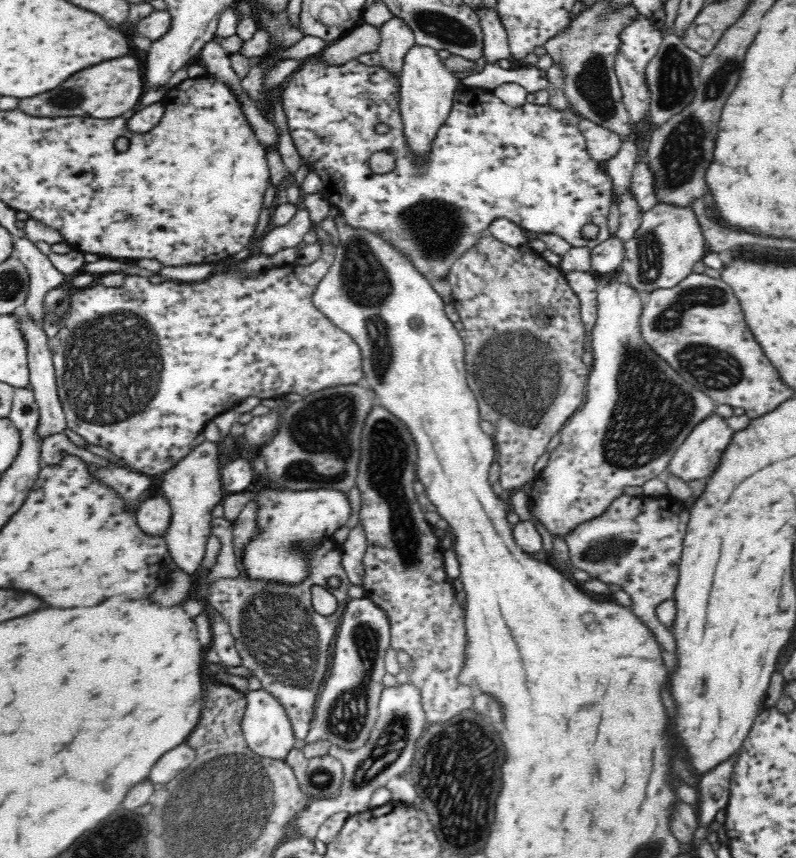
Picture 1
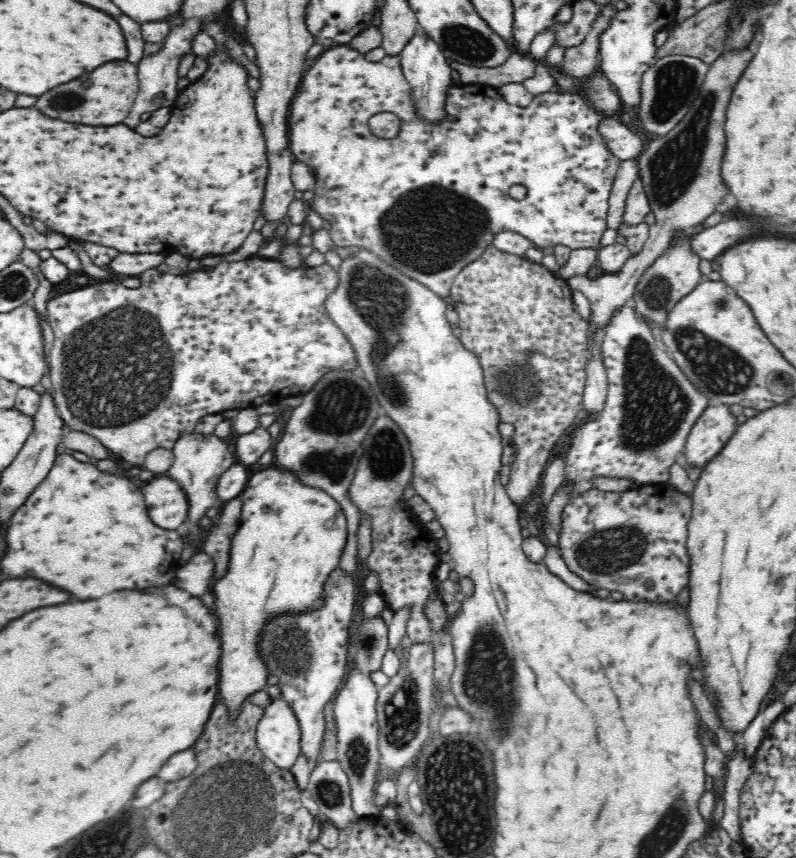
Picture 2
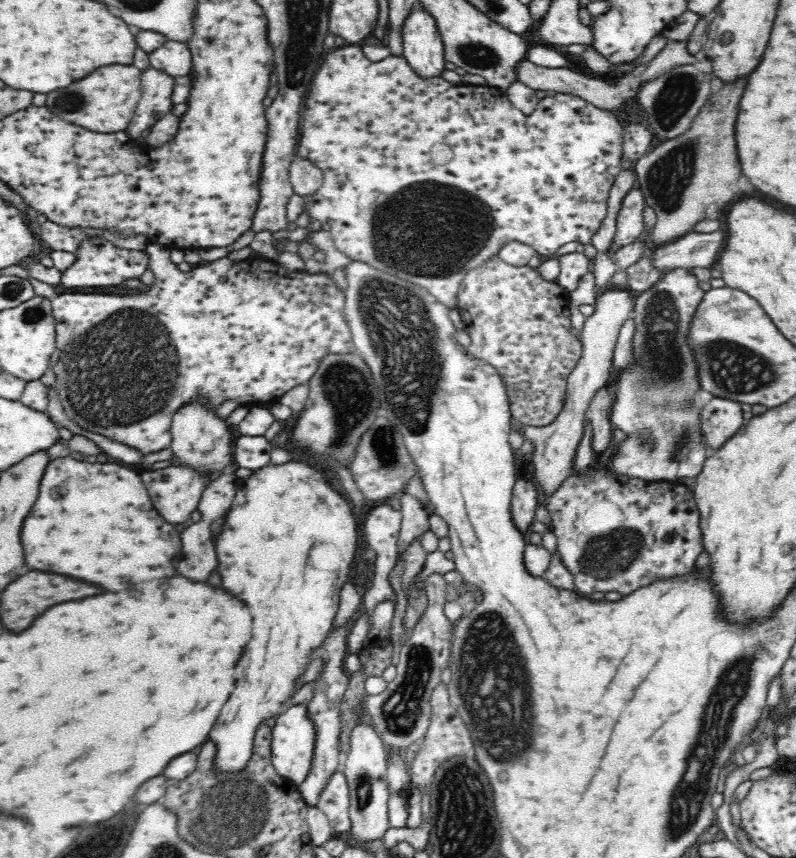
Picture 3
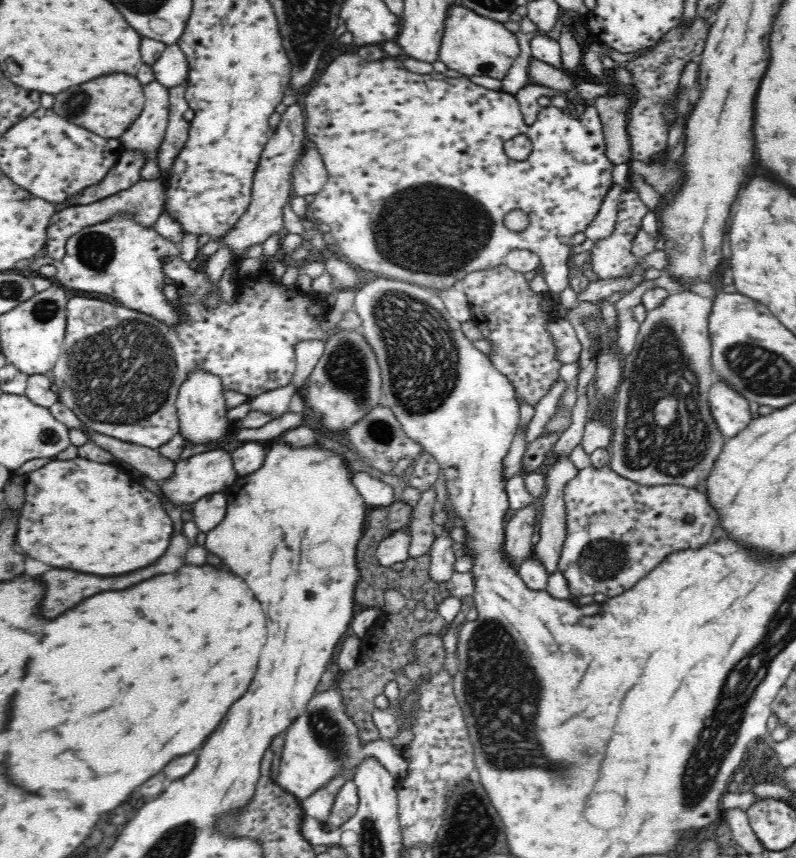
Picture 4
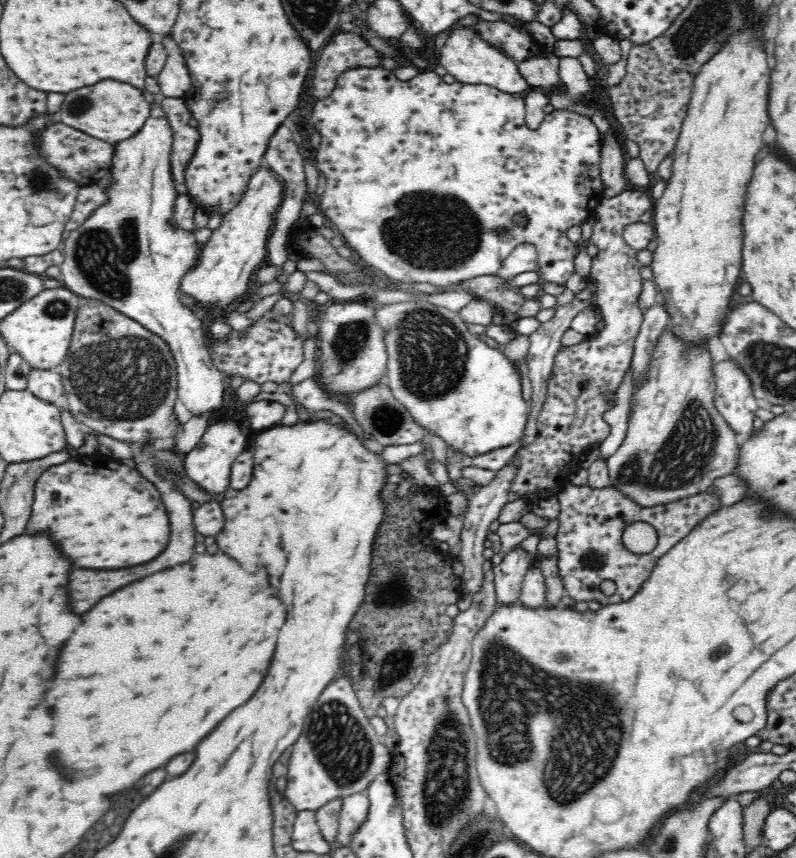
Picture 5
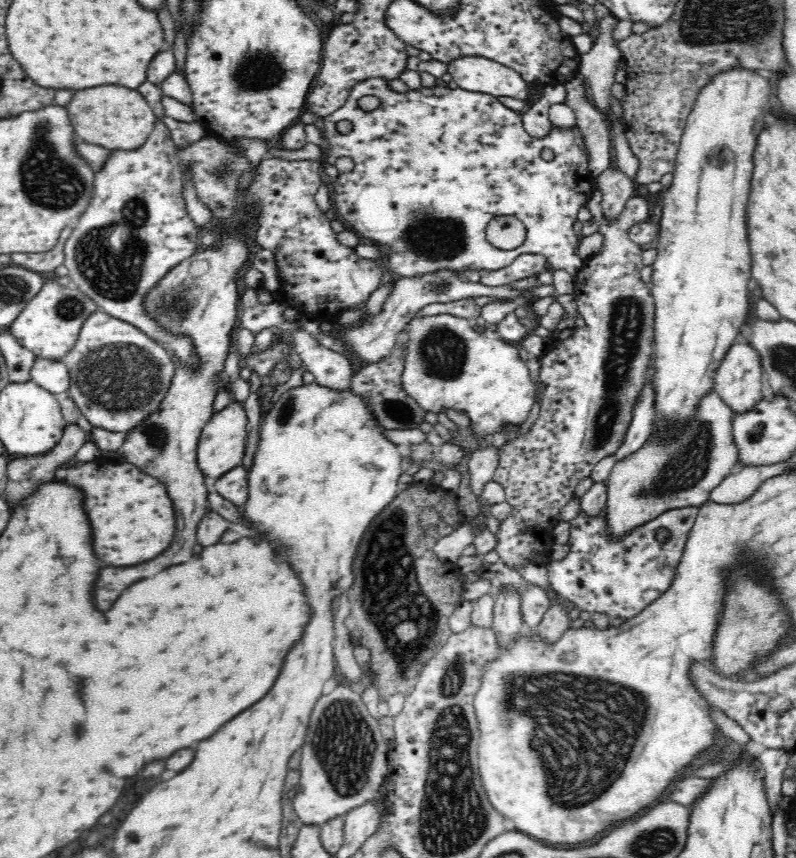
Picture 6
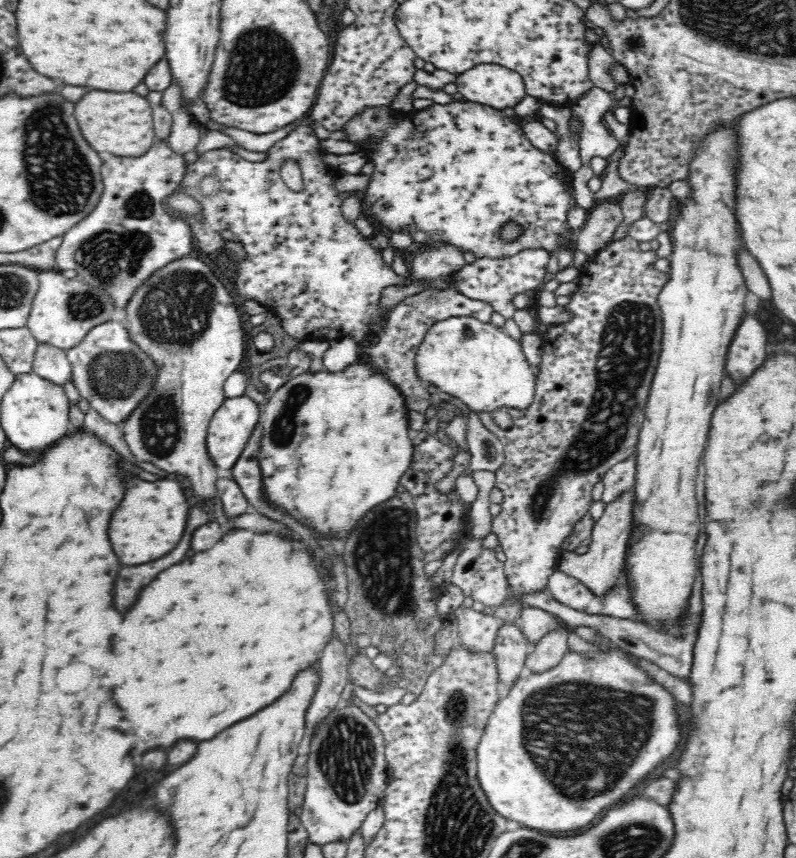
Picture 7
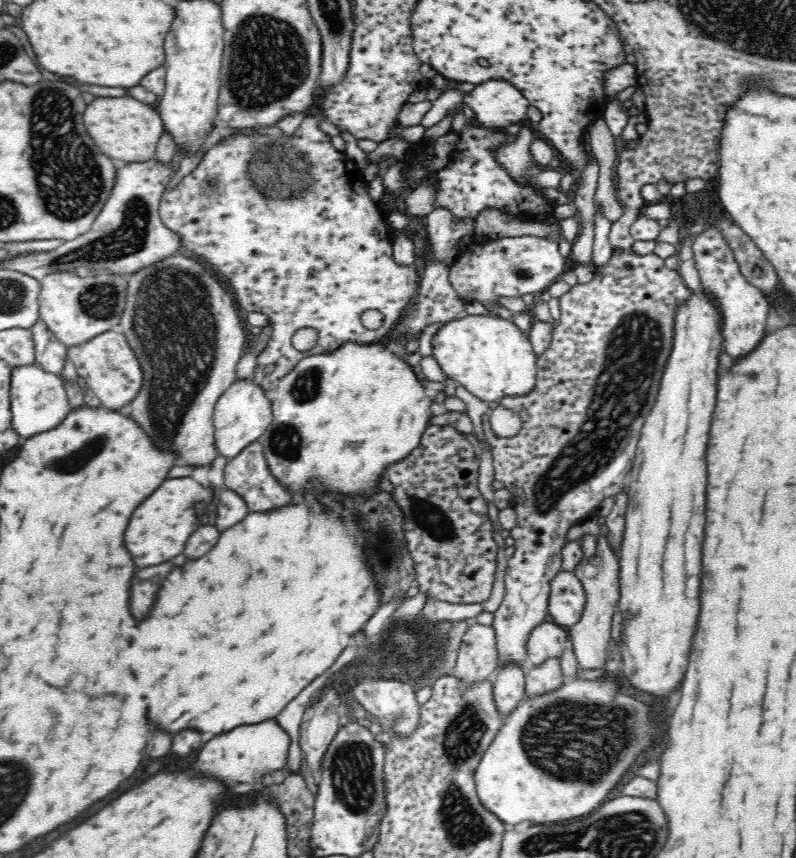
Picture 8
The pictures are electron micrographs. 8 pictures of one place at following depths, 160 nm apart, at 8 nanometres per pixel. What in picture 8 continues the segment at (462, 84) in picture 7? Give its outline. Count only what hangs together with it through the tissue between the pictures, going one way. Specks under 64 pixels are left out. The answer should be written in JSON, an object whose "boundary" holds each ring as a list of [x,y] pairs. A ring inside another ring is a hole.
{"boundary":[[[492,80],[469,87],[464,103],[474,112],[473,122],[478,128],[506,133],[513,124],[524,126],[524,123],[529,122],[528,100],[506,82]]]}

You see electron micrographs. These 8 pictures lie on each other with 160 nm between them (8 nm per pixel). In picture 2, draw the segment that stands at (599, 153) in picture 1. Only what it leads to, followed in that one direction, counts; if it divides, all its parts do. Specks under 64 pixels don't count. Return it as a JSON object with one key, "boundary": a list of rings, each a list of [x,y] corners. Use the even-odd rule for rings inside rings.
{"boundary":[[[608,117],[599,125],[600,135],[616,158],[621,161],[636,160],[642,154],[644,142],[638,132],[628,128],[628,124]]]}

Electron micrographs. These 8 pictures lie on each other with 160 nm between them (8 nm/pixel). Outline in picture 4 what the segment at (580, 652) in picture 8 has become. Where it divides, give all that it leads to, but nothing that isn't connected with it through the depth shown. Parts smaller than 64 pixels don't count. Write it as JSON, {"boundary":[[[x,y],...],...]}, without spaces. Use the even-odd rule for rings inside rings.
{"boundary":[[[682,290],[678,294],[669,296],[657,309],[647,312],[646,318],[640,325],[640,329],[636,338],[635,349],[632,354],[626,357],[623,361],[622,382],[618,387],[615,394],[614,403],[614,424],[616,428],[613,430],[613,437],[608,451],[611,459],[608,464],[614,473],[642,485],[644,487],[657,487],[666,485],[680,485],[691,489],[702,488],[706,485],[708,477],[712,472],[718,455],[724,448],[726,437],[723,436],[721,430],[716,424],[715,418],[711,413],[709,405],[709,390],[713,385],[714,378],[712,374],[712,361],[711,361],[711,341],[709,335],[709,314],[711,313],[712,298],[708,299],[690,290]]]}

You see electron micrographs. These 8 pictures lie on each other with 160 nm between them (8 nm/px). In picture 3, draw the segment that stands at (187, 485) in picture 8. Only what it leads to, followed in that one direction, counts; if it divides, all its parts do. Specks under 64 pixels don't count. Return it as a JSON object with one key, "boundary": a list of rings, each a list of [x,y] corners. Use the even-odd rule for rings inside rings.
{"boundary":[[[70,455],[51,460],[44,468],[36,502],[22,528],[26,564],[34,570],[80,578],[110,592],[126,590],[130,584],[174,576],[174,560],[178,562],[181,554],[180,533],[157,510],[154,512],[152,504],[140,475],[132,468],[113,461],[90,463],[87,458],[78,460]]]}

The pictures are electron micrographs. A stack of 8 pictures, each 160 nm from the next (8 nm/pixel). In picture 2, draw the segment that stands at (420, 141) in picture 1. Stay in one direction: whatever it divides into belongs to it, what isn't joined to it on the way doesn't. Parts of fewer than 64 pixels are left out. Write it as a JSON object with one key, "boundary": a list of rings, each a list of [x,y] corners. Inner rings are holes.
{"boundary":[[[418,28],[414,36],[405,44],[399,57],[401,58],[401,68],[406,76],[406,81],[412,87],[412,99],[416,103],[417,112],[426,120],[442,120],[444,118],[444,105],[446,92],[453,84],[452,68],[446,61],[445,54],[441,51],[441,46],[431,39],[423,29]]]}

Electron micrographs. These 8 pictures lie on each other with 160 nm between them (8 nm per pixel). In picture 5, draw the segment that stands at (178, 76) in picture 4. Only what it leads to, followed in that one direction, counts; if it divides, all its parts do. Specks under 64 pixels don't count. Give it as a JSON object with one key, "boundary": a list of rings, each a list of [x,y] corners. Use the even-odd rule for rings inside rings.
{"boundary":[[[160,34],[156,41],[162,43],[167,52],[164,70],[158,74],[157,82],[160,91],[166,98],[182,100],[190,90],[192,80],[186,67],[181,48],[171,34]]]}

